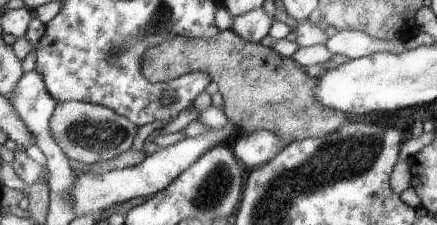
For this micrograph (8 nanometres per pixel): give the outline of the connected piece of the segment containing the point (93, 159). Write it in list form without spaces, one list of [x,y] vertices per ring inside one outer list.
[[[70,100],[57,102],[49,119],[49,128],[56,143],[71,160],[93,164],[111,160],[130,150],[139,126],[118,115],[112,108]]]

